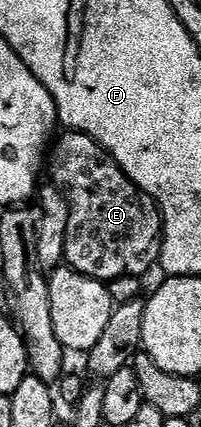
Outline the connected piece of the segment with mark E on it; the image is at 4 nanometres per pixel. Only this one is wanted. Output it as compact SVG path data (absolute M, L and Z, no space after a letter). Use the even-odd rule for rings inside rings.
M74 131L64 132L64 137L54 142L49 153L50 180L60 189L71 207L69 231L65 235L65 261L81 275L104 283L118 277L142 278L151 268L156 268L159 253L163 250L163 215L155 198L139 189L117 164L89 135Z

